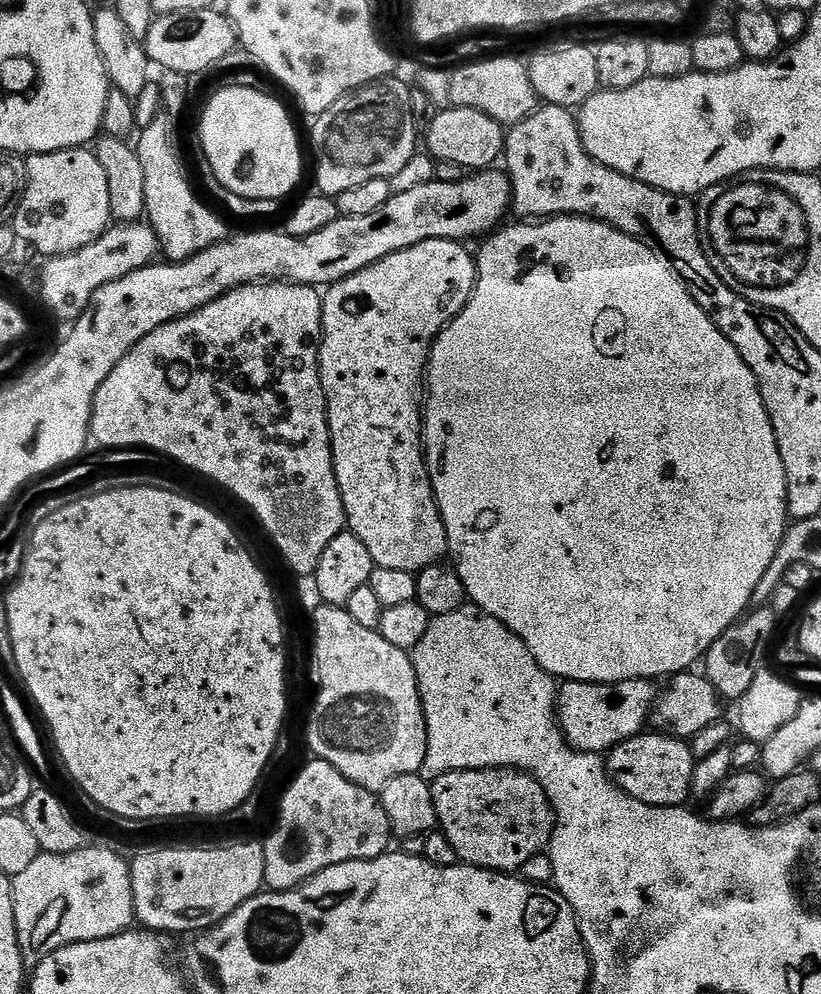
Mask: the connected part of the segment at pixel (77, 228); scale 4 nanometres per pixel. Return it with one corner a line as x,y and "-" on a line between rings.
67,148
61,152
37,152
29,155
28,181
24,195
20,197
15,209
14,227
16,235
32,248
37,248
44,258
69,255
71,252
90,246
113,223
110,210
110,182
106,182
106,170
98,162
95,151
83,148

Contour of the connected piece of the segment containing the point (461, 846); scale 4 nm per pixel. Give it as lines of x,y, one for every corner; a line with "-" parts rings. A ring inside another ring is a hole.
514,768
447,772
431,781
439,831
450,838
457,861
491,872
519,873
520,867
547,849
556,815
542,786

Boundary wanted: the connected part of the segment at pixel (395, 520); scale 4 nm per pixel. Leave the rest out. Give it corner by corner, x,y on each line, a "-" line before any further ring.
427,240
418,242
406,250
398,250
354,274
331,285
323,293
324,330
320,337
320,381
324,387
324,397
328,400
328,425
332,439
332,461
338,478
338,490
344,503
344,518
347,527
370,550
373,565
386,570
406,570
419,573
431,564
439,564
448,556
446,526
440,517
436,505
436,495
432,489
432,480
428,477
428,461
422,443
422,397
426,392
426,369
432,344
441,330
453,320
472,297
476,285
476,261
473,253
468,253
463,243
458,240

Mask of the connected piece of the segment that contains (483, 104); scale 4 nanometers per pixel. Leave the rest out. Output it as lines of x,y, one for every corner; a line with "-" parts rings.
492,56
489,60
476,60
473,64
451,69
449,82
451,107
482,110
482,114
505,126
522,122
538,107
528,65
516,56

